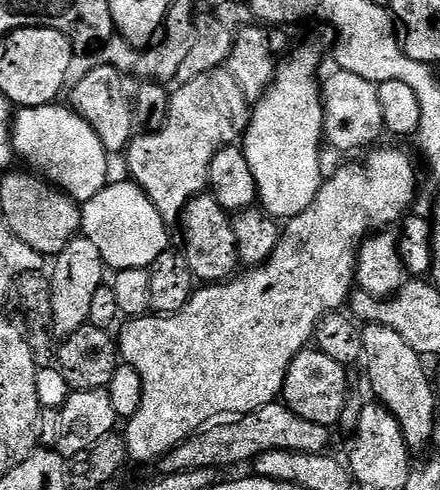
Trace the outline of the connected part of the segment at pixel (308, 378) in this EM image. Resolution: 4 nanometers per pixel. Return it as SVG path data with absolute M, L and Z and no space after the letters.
M308 345L301 353L297 353L297 357L293 357L285 373L281 402L293 409L297 417L305 417L305 421L314 421L317 425L334 428L349 402L347 394L351 391L351 383L347 380L347 371L348 368L333 361L329 353L319 350L318 346Z

